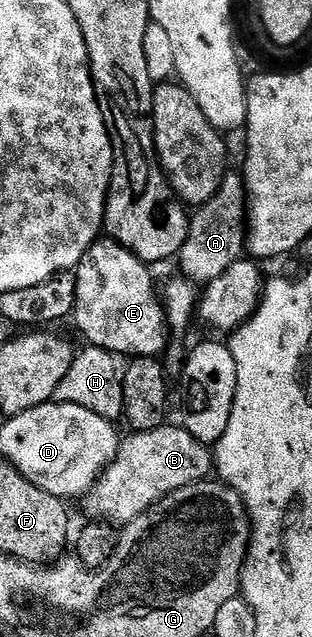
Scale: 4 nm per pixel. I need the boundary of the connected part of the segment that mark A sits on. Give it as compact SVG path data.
M225 173L214 198L189 219L188 236L178 257L183 277L197 286L209 285L243 257L247 245L247 192L241 173Z

